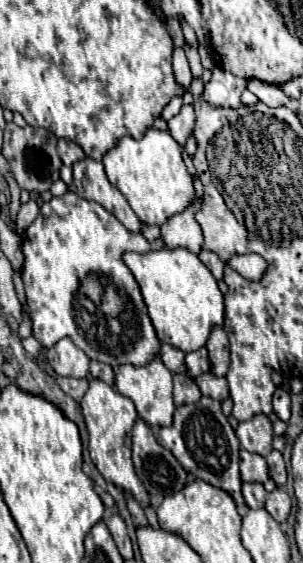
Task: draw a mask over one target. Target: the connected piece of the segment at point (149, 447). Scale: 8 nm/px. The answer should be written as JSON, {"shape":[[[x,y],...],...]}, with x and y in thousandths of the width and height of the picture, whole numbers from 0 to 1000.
{"shape":[[[469,742],[449,746],[442,764],[436,764],[436,817],[442,817],[449,842],[462,845],[469,860],[495,874],[495,881],[554,881],[554,877],[594,874],[614,863],[614,849],[620,849],[614,835],[581,821],[581,813],[561,799],[541,799],[515,785],[508,764]]]}

